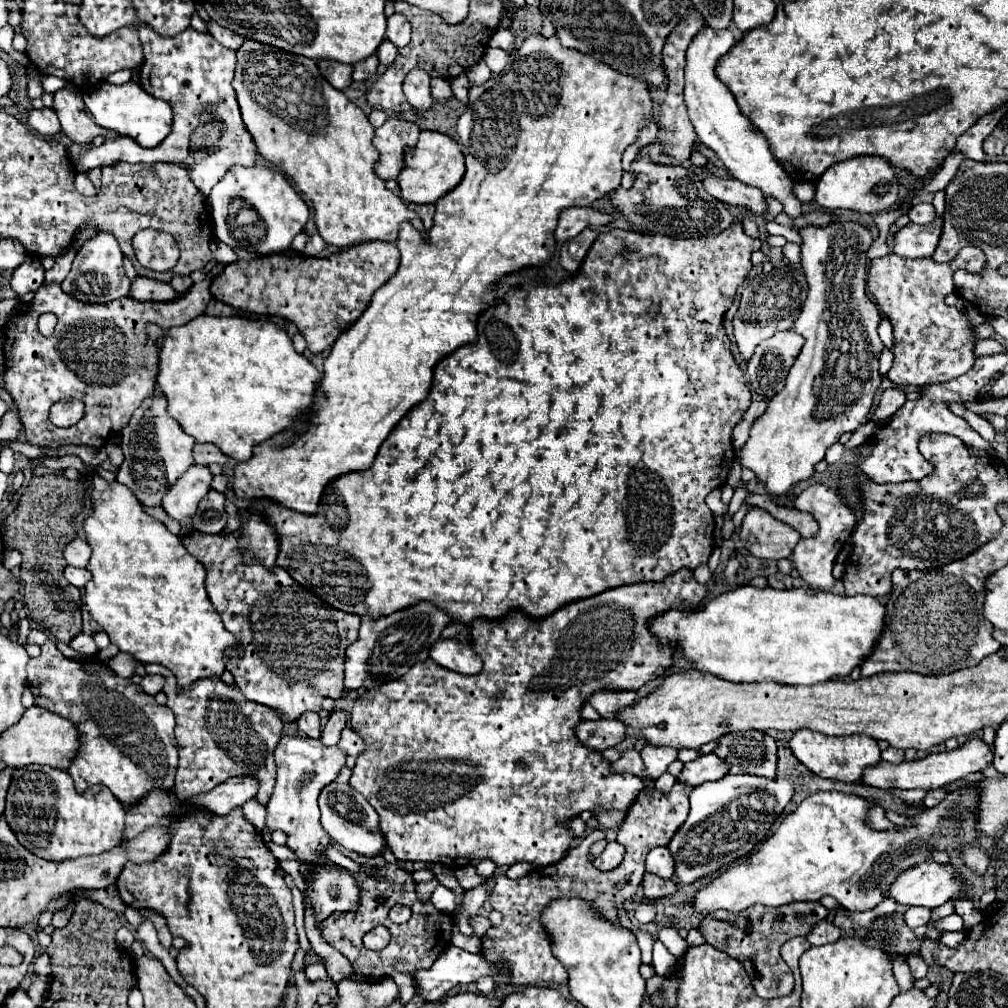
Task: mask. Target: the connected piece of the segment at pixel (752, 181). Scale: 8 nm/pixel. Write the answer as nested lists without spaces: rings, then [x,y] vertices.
[[[709,26],[699,30],[699,34],[691,40],[685,66],[685,104],[689,110],[689,118],[699,140],[719,156],[719,160],[737,180],[747,186],[759,188],[765,198],[777,198],[785,206],[785,214],[789,218],[799,218],[803,216],[803,204],[793,192],[791,178],[771,154],[765,136],[751,126],[751,122],[741,114],[729,88],[723,86],[723,82],[719,82],[719,78],[715,76],[717,60],[727,54],[733,44],[735,40],[729,30],[715,30]]]

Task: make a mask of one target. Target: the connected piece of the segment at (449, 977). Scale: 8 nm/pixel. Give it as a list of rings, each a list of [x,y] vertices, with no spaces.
[[[453,944],[435,960],[435,964],[429,970],[417,970],[413,976],[415,976],[417,994],[421,994],[423,998],[427,998],[431,1002],[443,998],[457,984],[469,984],[469,982],[479,980],[481,976],[491,976],[495,980],[495,988],[505,988],[507,986],[507,978],[511,978],[505,962],[491,964],[491,962],[487,962],[487,958],[483,958],[483,954],[465,952],[465,950],[461,950],[461,948],[453,946]]]

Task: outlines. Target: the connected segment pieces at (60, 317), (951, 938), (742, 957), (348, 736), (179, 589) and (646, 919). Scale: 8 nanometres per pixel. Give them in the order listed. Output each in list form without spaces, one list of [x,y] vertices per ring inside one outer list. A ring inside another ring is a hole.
[[[207,280],[193,284],[171,302],[135,302],[129,296],[105,304],[85,304],[67,296],[59,284],[41,286],[35,292],[33,306],[17,312],[13,322],[3,328],[5,390],[17,404],[27,442],[47,448],[67,444],[101,448],[127,426],[141,402],[155,394],[157,348],[145,334],[145,324],[157,320],[161,328],[181,326],[203,314],[209,300]],[[43,312],[57,316],[55,332],[49,338],[37,330],[37,318]],[[65,398],[79,398],[85,404],[85,416],[75,426],[57,428],[49,422],[49,408]]]
[[[959,930],[959,932],[941,932],[941,936],[939,936],[939,942],[943,946],[951,946],[951,948],[959,946],[963,940],[965,940],[965,930]]]
[[[791,902],[791,906],[777,906],[777,908],[755,904],[741,912],[719,910],[715,914],[707,914],[699,924],[699,932],[711,946],[723,950],[725,954],[743,964],[745,972],[753,982],[755,992],[761,998],[775,998],[775,996],[787,996],[793,990],[793,974],[789,966],[781,960],[779,948],[789,938],[807,936],[811,926],[815,926],[825,918],[827,918],[827,908],[821,902]]]
[[[345,726],[341,730],[341,738],[339,738],[339,744],[337,744],[347,756],[357,756],[363,752],[363,740],[357,732],[353,732],[349,726]]]
[[[105,482],[105,496],[91,496],[93,512],[83,522],[85,540],[91,546],[91,558],[87,570],[93,574],[93,584],[85,586],[85,604],[93,620],[109,634],[111,642],[133,654],[137,662],[163,664],[177,676],[179,686],[189,686],[191,682],[207,676],[221,676],[225,670],[223,650],[235,646],[235,636],[223,626],[217,610],[213,608],[207,590],[201,562],[187,554],[179,536],[171,534],[167,526],[153,516],[149,516],[143,504],[119,482]]]
[[[643,904],[635,911],[635,917],[641,924],[647,924],[654,920],[656,908],[651,904]]]

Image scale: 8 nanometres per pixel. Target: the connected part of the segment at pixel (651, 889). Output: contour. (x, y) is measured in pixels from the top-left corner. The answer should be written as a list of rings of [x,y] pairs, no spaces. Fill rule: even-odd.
[[[647,872],[643,878],[643,890],[645,890],[647,900],[657,900],[657,898],[665,898],[665,896],[675,894],[677,884],[673,880],[665,880],[665,878],[659,878],[659,876]]]

